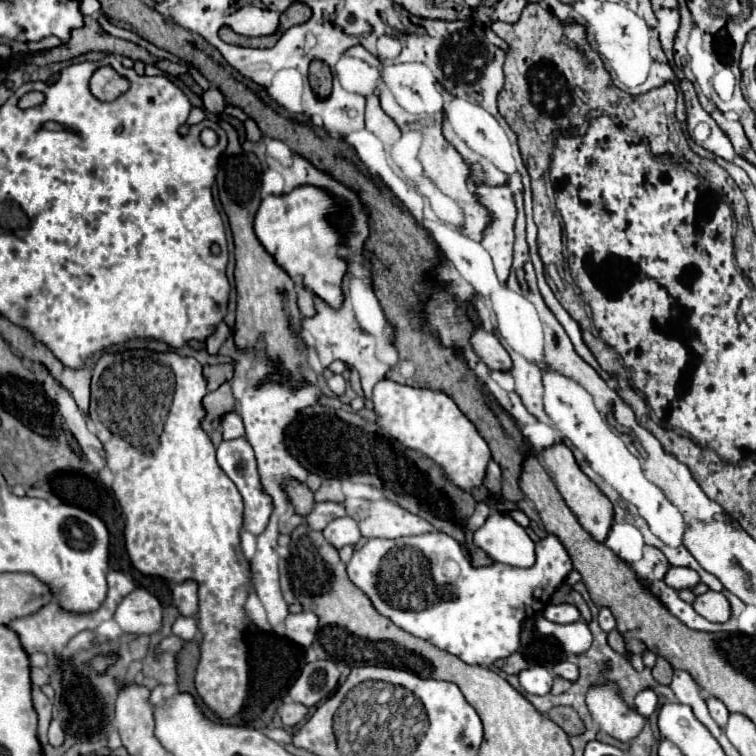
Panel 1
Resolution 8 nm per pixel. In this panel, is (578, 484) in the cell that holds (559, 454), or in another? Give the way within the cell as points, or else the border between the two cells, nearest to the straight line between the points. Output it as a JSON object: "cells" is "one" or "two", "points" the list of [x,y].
{"cells":"one","points":[[577,482]]}

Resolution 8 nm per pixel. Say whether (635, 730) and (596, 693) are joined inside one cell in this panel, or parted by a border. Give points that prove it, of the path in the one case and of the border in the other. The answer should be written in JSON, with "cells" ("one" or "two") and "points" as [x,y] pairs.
{"cells":"one","points":[[622,721]]}

